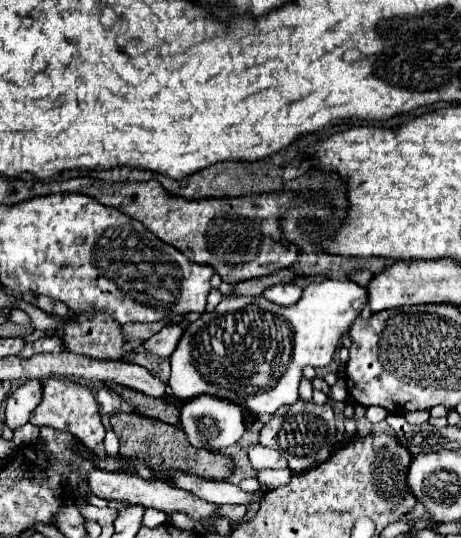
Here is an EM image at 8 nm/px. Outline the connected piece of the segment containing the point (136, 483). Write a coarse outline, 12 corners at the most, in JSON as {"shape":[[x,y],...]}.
{"shape":[[94,469],[86,485],[96,497],[180,511],[192,521],[216,505],[190,491],[130,473]]}

